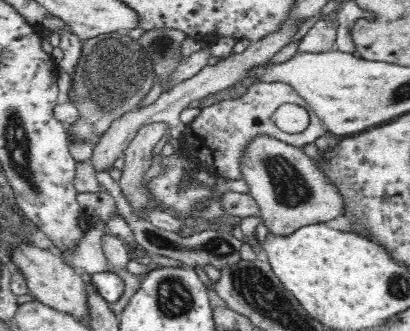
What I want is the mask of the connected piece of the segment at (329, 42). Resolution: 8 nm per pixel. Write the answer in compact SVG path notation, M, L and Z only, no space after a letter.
M317 19L315 24L307 31L299 41L298 53L325 53L335 49L337 25L333 19Z

